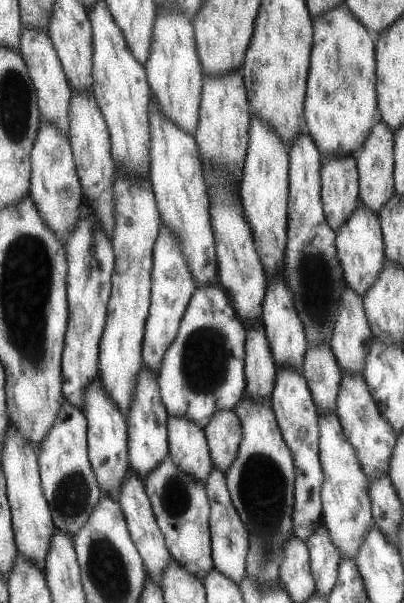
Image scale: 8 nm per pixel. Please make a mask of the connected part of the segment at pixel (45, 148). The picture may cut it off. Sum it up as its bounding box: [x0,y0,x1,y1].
[28,116,82,245]

